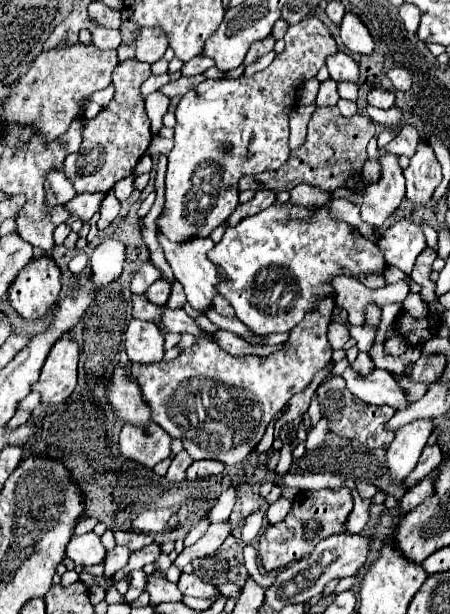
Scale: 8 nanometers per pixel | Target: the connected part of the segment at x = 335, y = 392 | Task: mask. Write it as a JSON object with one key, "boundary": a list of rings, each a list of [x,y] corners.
{"boundary":[[[329,372],[329,376],[317,388],[317,398],[319,398],[321,414],[323,418],[327,418],[329,430],[333,434],[345,440],[359,440],[367,448],[381,448],[393,440],[393,434],[385,430],[385,424],[391,420],[395,410],[387,406],[369,406],[357,396],[351,396],[351,392],[347,392],[343,376],[335,376]]]}

